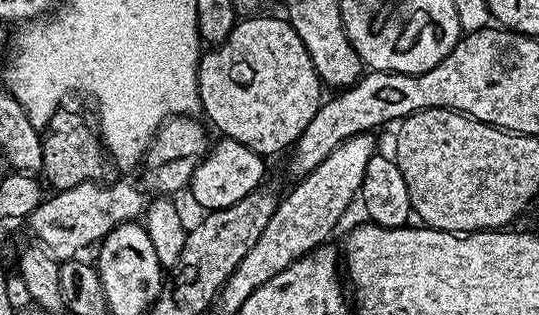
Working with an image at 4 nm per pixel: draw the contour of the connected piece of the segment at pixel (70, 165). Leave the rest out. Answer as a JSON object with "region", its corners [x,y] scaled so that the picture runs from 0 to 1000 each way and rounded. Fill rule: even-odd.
{"region":[[[122,346],[102,352],[91,413],[78,432],[78,444],[80,540],[76,556],[89,584],[96,581],[102,606],[135,600],[152,581],[197,587],[213,578],[217,565],[213,511],[199,489],[191,444],[184,438],[182,413],[171,394],[169,403],[161,394],[161,378],[150,356],[122,352]]]}

